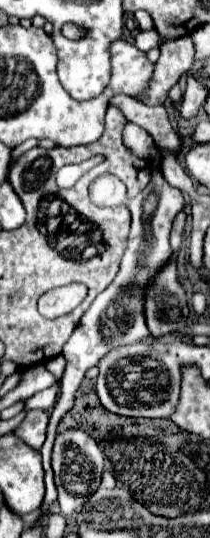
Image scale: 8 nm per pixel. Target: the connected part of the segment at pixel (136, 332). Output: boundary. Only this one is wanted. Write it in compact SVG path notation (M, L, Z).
M155 169L151 173L151 183L145 187L145 191L141 191L135 199L129 199L126 194L126 187L121 180L114 175L104 174L89 187L89 195L91 201L99 207L113 207L116 204L125 203L131 211L133 223L131 223L131 235L129 235L129 247L123 255L121 261L121 269L117 273L117 277L113 279L113 283L97 295L97 299L93 301L93 305L89 307L89 311L81 317L81 327L77 327L73 331L73 335L69 337L69 341L65 343L61 355L67 359L67 367L61 379L61 393L59 399L51 411L51 421L47 427L47 441L41 447L43 453L43 469L45 473L45 501L41 505L41 515L49 515L51 513L51 505L57 503L57 489L53 483L53 469L51 469L51 451L53 451L53 443L57 437L57 425L61 423L63 415L67 411L71 411L73 403L75 403L75 391L79 389L85 371L95 367L99 363L101 357L105 357L105 353L109 353L111 349L119 347L119 345L129 345L129 343L137 343L143 337L151 335L147 325L145 325L145 315L143 315L143 295L145 289L151 281L153 275L157 275L157 271L167 263L167 259L171 257L171 247L169 247L169 231L171 231L171 223L175 219L175 215L183 209L185 201L183 201L183 193L175 187L171 187L165 177L161 175L159 169Z

